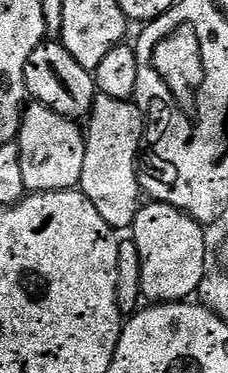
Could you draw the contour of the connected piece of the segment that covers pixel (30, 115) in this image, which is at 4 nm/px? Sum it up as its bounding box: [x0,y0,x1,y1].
[16,102,86,192]

